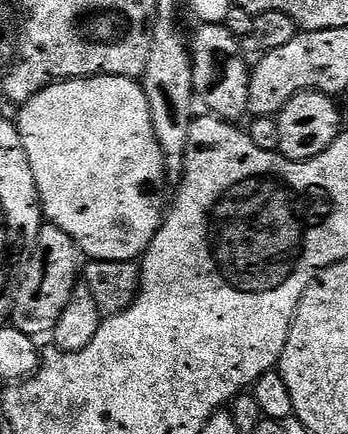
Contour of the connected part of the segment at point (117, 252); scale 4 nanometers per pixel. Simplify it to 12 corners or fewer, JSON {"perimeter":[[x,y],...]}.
{"perimeter":[[134,78],[55,80],[17,121],[43,217],[142,259],[169,182]]}

